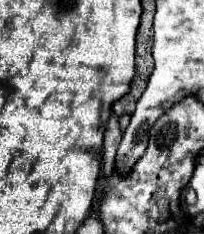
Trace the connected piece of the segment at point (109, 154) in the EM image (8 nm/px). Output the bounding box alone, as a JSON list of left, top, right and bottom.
[104,113,122,177]

